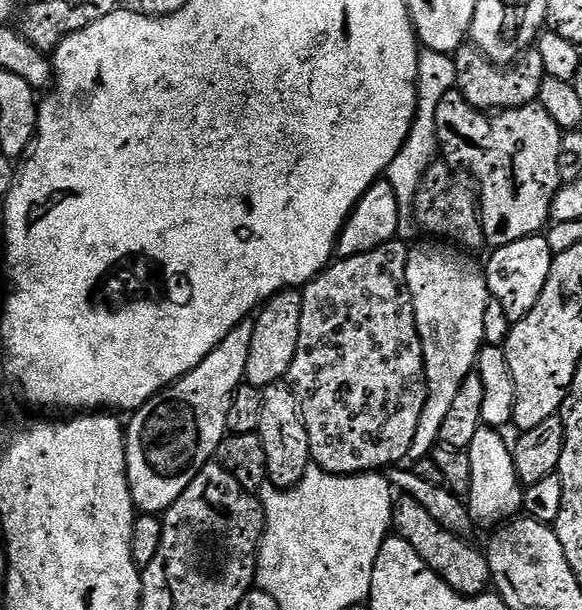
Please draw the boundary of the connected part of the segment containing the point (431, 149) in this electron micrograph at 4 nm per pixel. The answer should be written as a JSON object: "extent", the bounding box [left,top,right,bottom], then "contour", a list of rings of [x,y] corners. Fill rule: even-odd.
{"extent":[385,48,457,239],"contour":[[[424,48],[419,54],[417,67],[417,111],[413,119],[413,127],[393,163],[389,163],[385,180],[393,187],[393,195],[397,195],[399,204],[399,232],[398,236],[408,239],[417,233],[415,224],[415,196],[423,182],[425,171],[435,164],[439,153],[439,140],[437,139],[437,103],[441,103],[441,95],[455,88],[457,67],[452,54],[442,53]]]}

